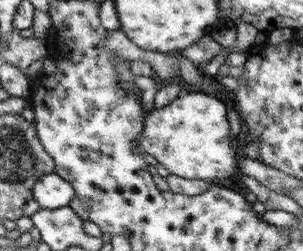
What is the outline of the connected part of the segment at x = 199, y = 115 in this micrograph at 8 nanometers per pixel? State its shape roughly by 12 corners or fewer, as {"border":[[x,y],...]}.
{"border":[[194,89],[145,115],[137,144],[185,179],[237,177],[226,102]]}

